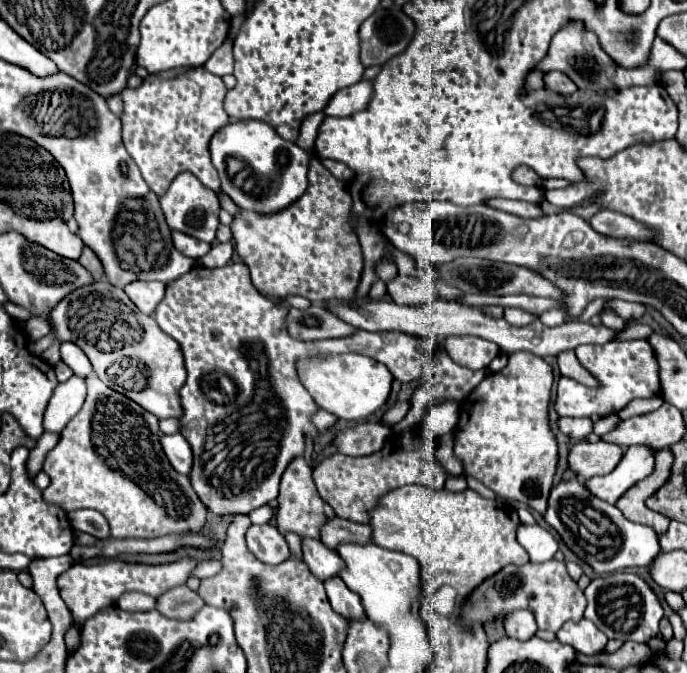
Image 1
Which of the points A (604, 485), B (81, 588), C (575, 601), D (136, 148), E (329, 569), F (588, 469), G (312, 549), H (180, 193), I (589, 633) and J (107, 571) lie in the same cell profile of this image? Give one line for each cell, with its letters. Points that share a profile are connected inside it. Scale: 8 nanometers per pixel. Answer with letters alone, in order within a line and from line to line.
A
B J
C
D
E G
F
H
I

